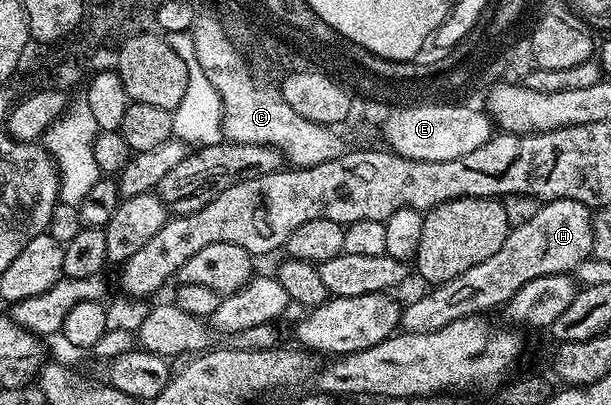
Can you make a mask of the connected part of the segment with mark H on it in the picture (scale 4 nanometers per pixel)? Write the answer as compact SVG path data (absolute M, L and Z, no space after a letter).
M562 199L541 204L538 215L530 223L515 226L509 232L506 243L490 255L478 267L462 271L458 279L429 288L429 293L413 299L400 310L399 328L405 333L429 333L438 331L463 317L487 314L487 309L499 310L530 279L542 279L542 275L571 274L588 257L592 256L592 214L587 205L574 199Z

